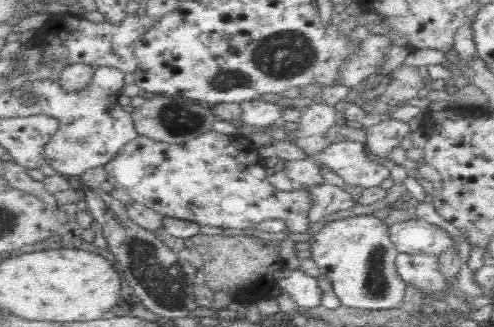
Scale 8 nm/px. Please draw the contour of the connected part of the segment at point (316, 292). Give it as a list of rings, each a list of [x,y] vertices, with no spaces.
[[[281,268],[278,286],[283,293],[289,295],[301,308],[315,308],[321,305],[324,292],[319,287],[317,278],[308,276],[301,269]]]

